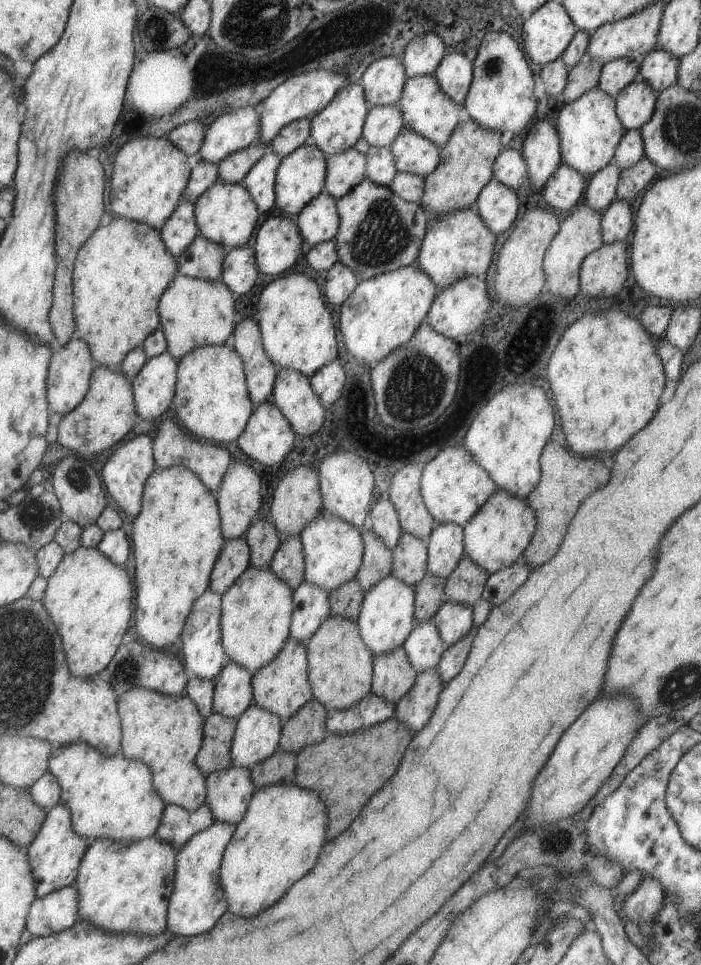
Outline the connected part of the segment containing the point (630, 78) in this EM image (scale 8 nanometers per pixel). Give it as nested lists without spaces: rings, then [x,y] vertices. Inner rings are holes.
[[[619,58],[602,65],[599,87],[615,99],[620,91],[632,84],[640,72],[640,64],[629,58]]]

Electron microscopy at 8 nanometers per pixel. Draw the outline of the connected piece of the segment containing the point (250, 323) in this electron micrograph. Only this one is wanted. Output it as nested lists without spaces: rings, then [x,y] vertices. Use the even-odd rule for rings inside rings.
[[[256,318],[238,319],[230,343],[244,361],[248,394],[254,408],[272,400],[279,368],[264,350],[261,328]]]

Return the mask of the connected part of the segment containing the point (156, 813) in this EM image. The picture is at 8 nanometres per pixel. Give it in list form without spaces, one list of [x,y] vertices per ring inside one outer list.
[[[84,741],[55,746],[48,763],[49,771],[61,786],[61,802],[71,812],[74,830],[91,842],[96,839],[134,842],[155,835],[166,803],[154,788],[151,768],[140,760],[126,760],[124,754],[106,756]]]

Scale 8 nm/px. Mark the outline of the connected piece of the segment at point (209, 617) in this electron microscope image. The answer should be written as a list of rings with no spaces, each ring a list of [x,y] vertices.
[[[208,588],[195,600],[181,630],[184,666],[201,679],[215,680],[231,660],[221,641],[221,614],[221,596]]]

